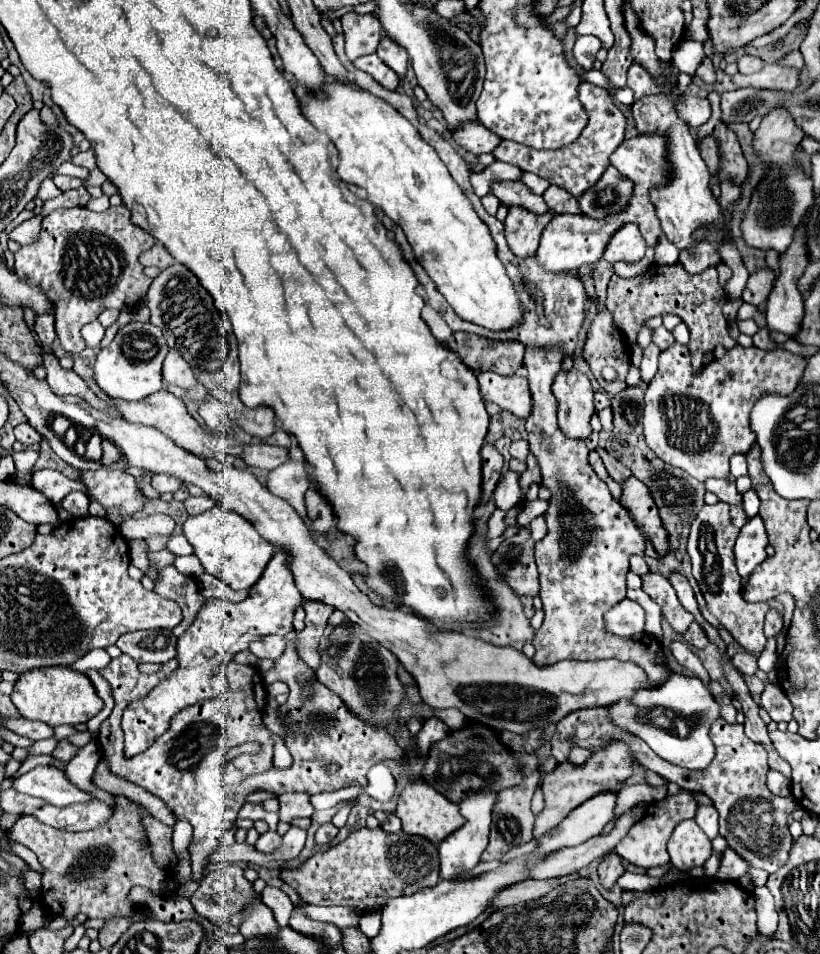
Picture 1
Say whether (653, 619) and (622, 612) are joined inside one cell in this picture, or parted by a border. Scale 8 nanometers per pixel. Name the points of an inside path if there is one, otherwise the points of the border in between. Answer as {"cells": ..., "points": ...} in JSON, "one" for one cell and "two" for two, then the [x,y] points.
{"cells":"two","points":[[627,597],[630,598],[630,600],[634,600],[634,602],[639,602],[646,612],[646,624],[644,635]]}

